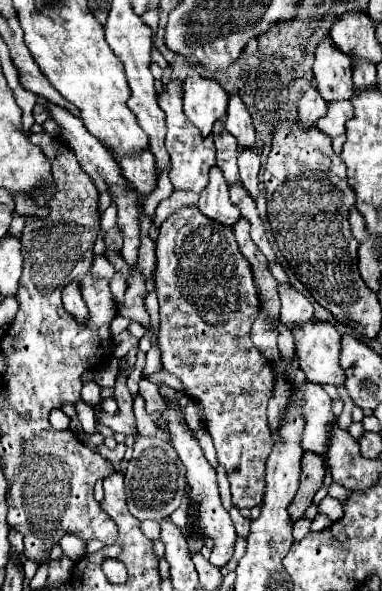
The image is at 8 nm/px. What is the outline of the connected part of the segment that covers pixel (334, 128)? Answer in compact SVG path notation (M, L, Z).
M349 101L345 103L329 103L327 115L317 123L317 129L323 131L327 137L337 137L345 133L345 123L353 117L353 105Z

